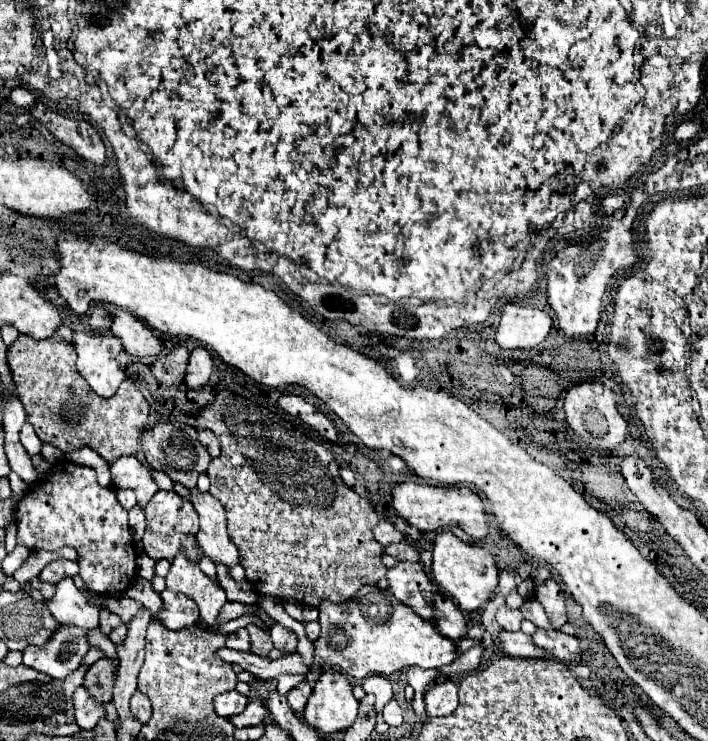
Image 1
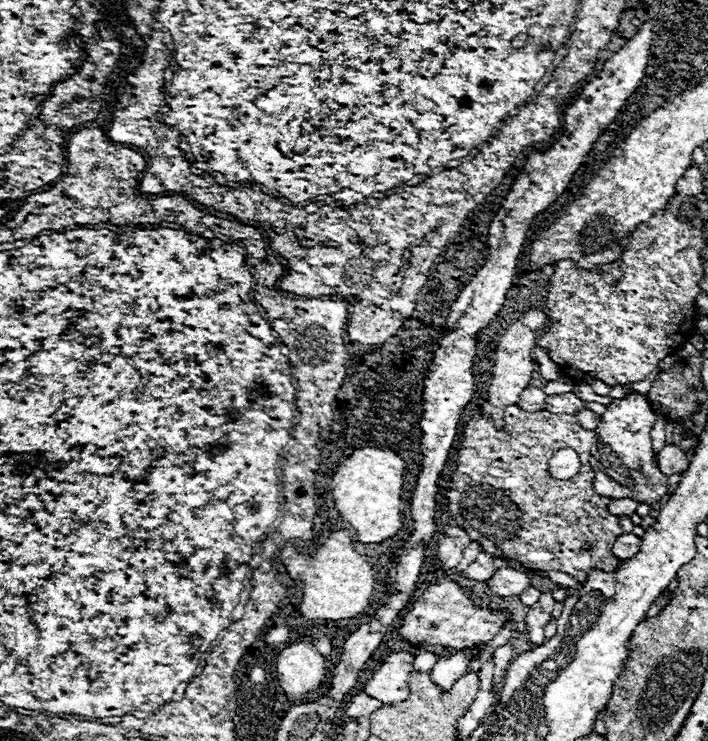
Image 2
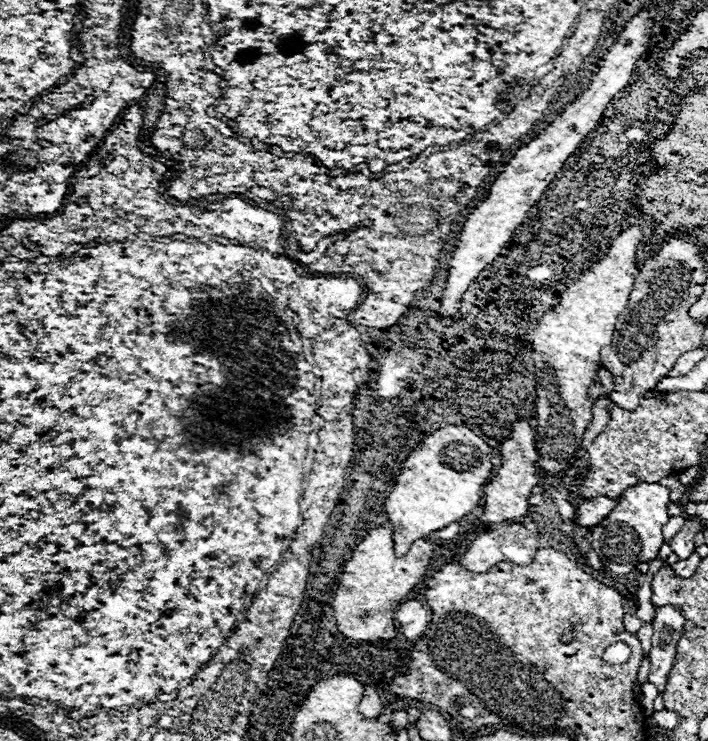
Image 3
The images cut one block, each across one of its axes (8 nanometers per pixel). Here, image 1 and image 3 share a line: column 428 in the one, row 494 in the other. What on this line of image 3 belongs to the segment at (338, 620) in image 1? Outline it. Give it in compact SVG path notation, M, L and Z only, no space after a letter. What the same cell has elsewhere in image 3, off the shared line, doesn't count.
M640 482L620 496L618 506L610 512L600 524L592 528L592 550L614 574L630 574L638 564L650 562L658 556L660 546L664 544L662 526L668 522L668 502L670 490L658 482Z

